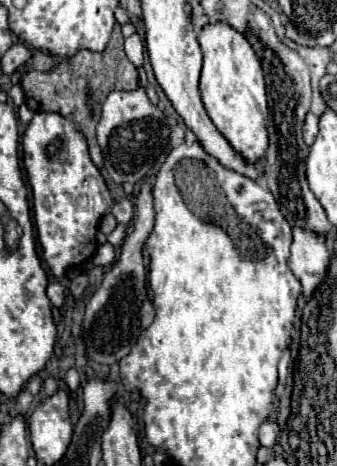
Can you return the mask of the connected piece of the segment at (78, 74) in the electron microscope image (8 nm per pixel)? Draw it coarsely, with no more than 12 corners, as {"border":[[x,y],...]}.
{"border":[[121,24],[105,50],[59,60],[21,78],[33,112],[79,110],[97,168],[101,106],[111,90],[135,90],[137,68]]}

